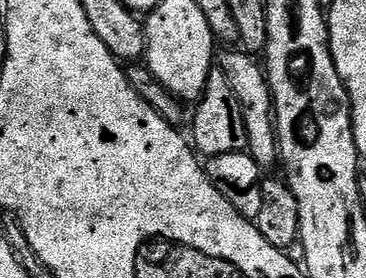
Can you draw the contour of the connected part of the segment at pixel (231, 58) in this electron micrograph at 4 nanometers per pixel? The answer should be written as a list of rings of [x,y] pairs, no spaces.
[[[232,46],[229,52],[219,53],[218,66],[226,74],[226,82],[230,82],[230,90],[234,90],[234,98],[238,98],[238,106],[242,106],[242,118],[246,126],[248,139],[247,153],[261,170],[268,170],[277,163],[280,155],[280,141],[276,138],[276,118],[272,102],[272,91],[268,85],[268,74],[263,63],[260,64],[251,52]]]

